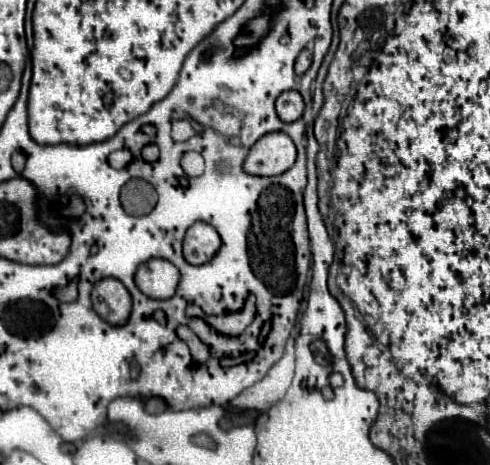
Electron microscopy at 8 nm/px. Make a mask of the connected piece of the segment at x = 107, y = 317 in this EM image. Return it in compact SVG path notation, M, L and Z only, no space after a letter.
M102 279L92 289L94 311L110 325L122 325L130 317L132 299L118 279Z

